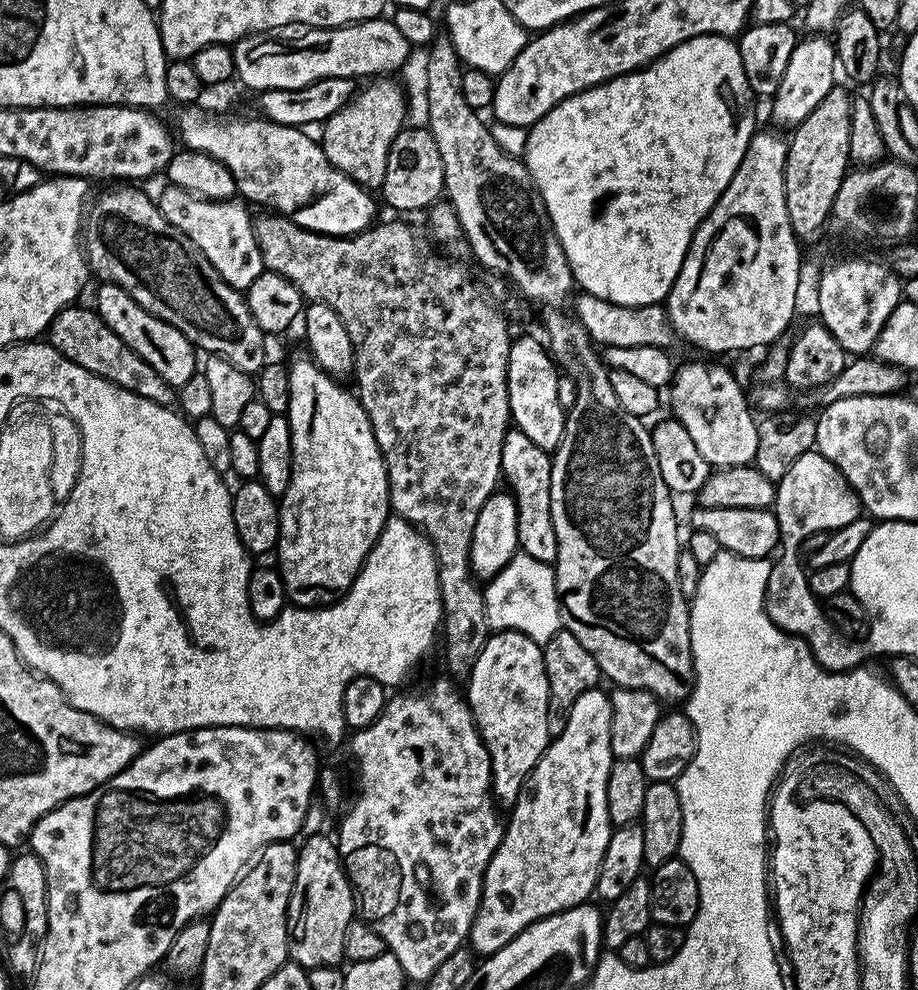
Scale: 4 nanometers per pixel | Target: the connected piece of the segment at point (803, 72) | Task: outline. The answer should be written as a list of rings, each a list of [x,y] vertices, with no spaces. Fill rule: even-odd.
[[[812,34],[809,40],[801,39],[796,48],[790,54],[790,62],[786,66],[786,74],[782,74],[782,82],[778,86],[776,95],[771,97],[772,116],[781,124],[781,129],[795,129],[830,94],[830,90],[837,83],[838,61],[836,59],[835,43],[827,35]],[[784,127],[784,128],[783,128]]]

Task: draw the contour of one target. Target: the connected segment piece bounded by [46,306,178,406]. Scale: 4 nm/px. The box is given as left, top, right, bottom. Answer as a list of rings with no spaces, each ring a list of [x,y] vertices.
[[[66,307],[52,319],[46,333],[47,343],[70,362],[82,366],[82,370],[90,370],[90,374],[98,374],[98,378],[106,378],[114,382],[114,386],[122,386],[122,390],[130,390],[155,404],[171,405],[177,399],[177,389],[168,384],[166,378],[150,366],[150,362],[138,358],[138,354],[134,354],[134,350],[130,350],[130,346],[126,346],[126,342],[122,342],[106,322],[102,322],[95,310],[80,307]]]

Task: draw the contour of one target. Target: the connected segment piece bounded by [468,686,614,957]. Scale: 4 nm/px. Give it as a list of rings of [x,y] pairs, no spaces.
[[[597,686],[586,690],[586,694],[581,694],[578,697],[578,702],[574,702],[574,706],[570,706],[568,715],[565,716],[563,725],[559,729],[560,736],[553,735],[551,737],[548,749],[541,754],[540,761],[536,763],[534,770],[524,782],[524,789],[518,794],[515,805],[511,809],[511,812],[513,811],[512,817],[507,817],[504,837],[494,854],[494,858],[490,858],[488,869],[484,875],[480,908],[476,912],[472,929],[468,931],[470,947],[473,953],[479,954],[481,957],[493,956],[495,952],[502,950],[502,946],[510,943],[523,928],[529,928],[534,922],[552,916],[556,912],[564,912],[575,904],[585,903],[593,895],[598,870],[602,862],[602,854],[606,854],[606,842],[610,842],[614,827],[608,821],[608,811],[606,810],[606,778],[610,778],[610,766],[614,759],[610,750],[610,702],[612,698],[607,691],[603,692],[602,689],[603,687]]]

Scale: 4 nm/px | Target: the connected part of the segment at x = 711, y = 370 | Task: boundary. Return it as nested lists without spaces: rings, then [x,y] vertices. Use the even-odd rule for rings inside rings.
[[[692,360],[681,368],[679,365],[672,377],[671,392],[672,404],[676,407],[675,419],[686,426],[686,434],[690,434],[694,446],[698,446],[709,466],[713,469],[733,468],[755,461],[758,420],[752,417],[753,409],[746,388],[744,392],[730,369],[720,364],[707,364],[704,360]]]

